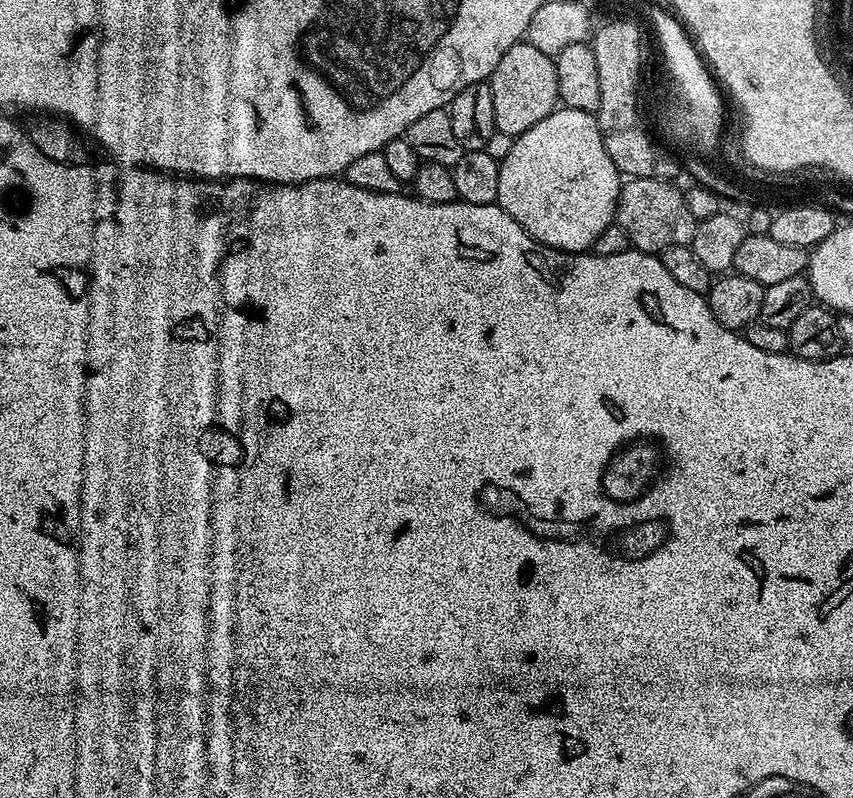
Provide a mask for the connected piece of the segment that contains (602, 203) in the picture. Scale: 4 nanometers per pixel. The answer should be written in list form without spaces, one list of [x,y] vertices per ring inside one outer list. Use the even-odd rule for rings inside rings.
[[[560,106],[546,118],[542,118],[538,126],[530,126],[530,130],[513,139],[510,154],[506,154],[506,158],[500,161],[496,203],[539,244],[557,248],[559,252],[584,254],[591,249],[598,234],[602,234],[606,226],[614,223],[621,183],[620,171],[614,166],[614,162],[610,162],[610,154],[606,154],[595,115]]]

